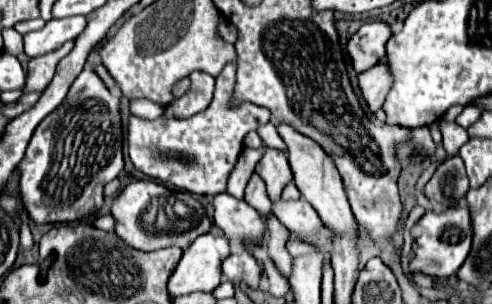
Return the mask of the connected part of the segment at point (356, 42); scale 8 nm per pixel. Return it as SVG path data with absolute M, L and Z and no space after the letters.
M366 22L362 28L348 40L346 50L352 60L354 70L360 74L376 66L386 54L386 42L392 36L390 28L382 22Z

